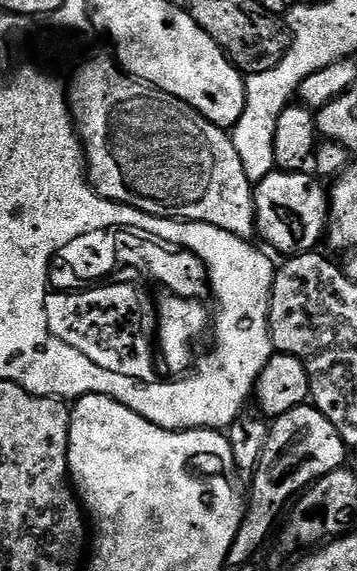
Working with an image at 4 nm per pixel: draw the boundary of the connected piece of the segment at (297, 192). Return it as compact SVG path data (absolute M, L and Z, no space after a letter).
M309 171L269 172L253 185L254 223L259 237L263 236L278 252L301 254L313 252L323 243L328 219L328 192L323 181Z

